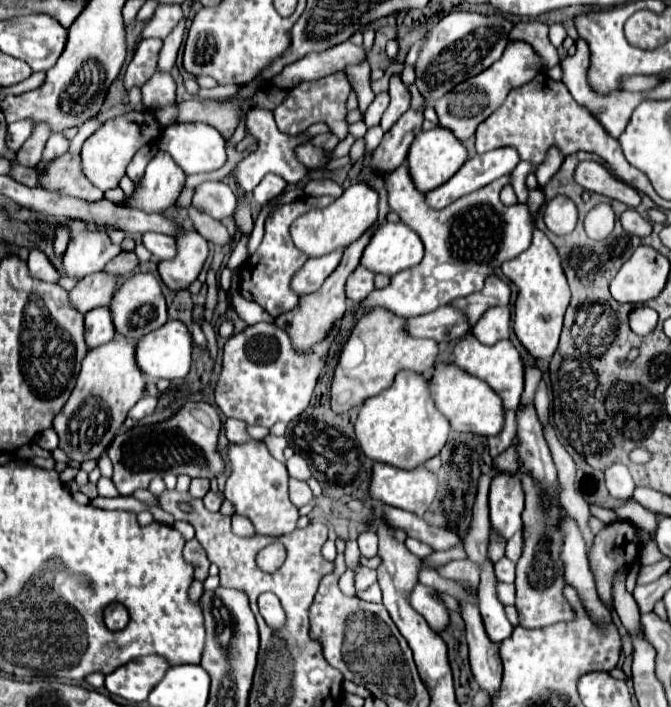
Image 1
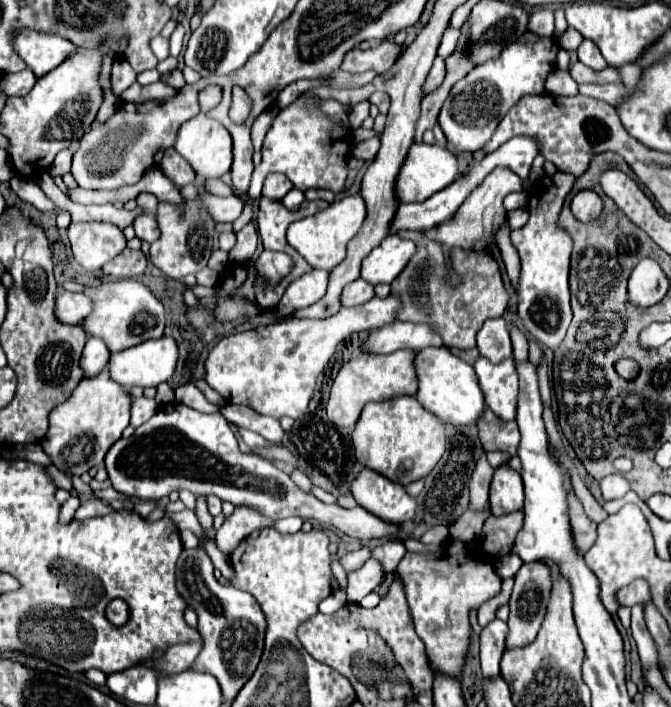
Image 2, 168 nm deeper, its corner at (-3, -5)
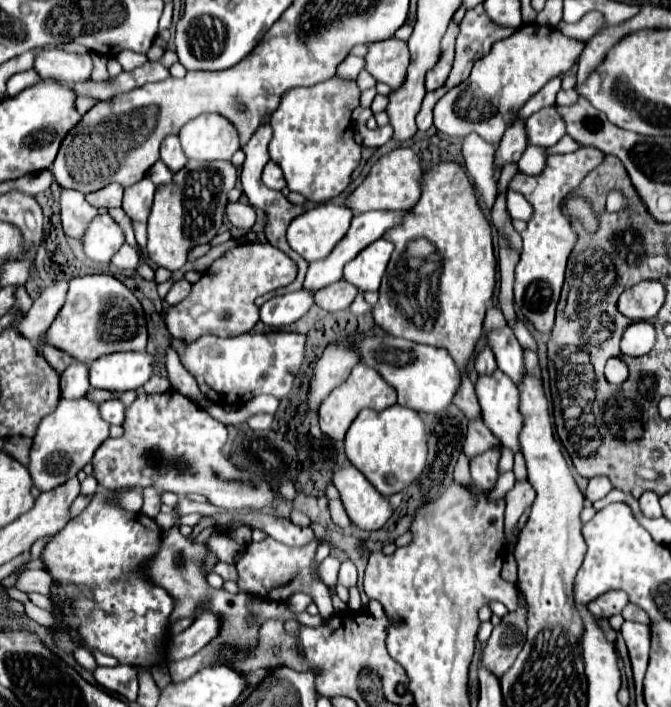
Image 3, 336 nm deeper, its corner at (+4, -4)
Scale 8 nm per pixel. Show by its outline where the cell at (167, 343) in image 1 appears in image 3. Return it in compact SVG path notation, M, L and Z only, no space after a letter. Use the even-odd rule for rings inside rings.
M115 352L89 366L91 388L109 392L139 390L153 374L153 356L147 352Z

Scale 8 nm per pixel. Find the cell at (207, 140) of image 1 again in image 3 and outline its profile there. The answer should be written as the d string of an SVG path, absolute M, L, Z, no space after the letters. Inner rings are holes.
M221 114L193 118L181 128L179 138L187 158L195 160L231 160L239 150L237 128Z

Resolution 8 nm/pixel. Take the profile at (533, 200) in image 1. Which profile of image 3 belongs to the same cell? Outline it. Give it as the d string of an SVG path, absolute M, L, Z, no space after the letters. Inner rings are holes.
M593 146L579 148L573 154L551 154L543 174L527 176L517 172L509 182L509 190L521 192L535 208L535 216L529 220L527 230L521 232L523 252L519 264L515 266L515 306L519 306L519 312L539 332L553 330L555 306L563 286L567 258L577 242L577 234L573 232L571 220L563 212L563 204L567 196L571 196L573 190L581 184L581 180L603 162L603 158L605 154Z

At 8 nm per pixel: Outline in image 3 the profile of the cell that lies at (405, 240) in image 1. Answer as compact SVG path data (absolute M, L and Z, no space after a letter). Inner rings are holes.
M379 238L377 242L369 244L361 254L357 254L351 262L345 264L343 278L359 288L359 292L377 290L381 284L381 276L387 268L387 262L391 258L393 244L385 238Z

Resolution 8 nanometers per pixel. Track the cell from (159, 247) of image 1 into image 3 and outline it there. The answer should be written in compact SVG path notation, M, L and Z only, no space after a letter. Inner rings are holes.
M143 178L141 182L137 182L135 186L125 188L125 196L123 196L123 210L127 212L127 216L131 220L137 222L147 222L147 216L151 212L151 204L153 204L153 194L155 194L156 186L149 180Z

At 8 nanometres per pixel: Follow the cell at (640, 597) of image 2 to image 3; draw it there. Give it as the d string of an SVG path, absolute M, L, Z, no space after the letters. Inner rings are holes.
M613 590L613 592L607 592L607 594L599 596L597 600L589 602L587 610L593 614L593 618L601 620L601 618L611 618L615 614L621 614L621 610L625 608L627 602L629 602L629 598L625 592Z

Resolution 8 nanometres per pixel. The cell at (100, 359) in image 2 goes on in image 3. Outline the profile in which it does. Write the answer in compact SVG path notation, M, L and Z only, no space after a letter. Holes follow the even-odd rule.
M73 362L61 374L61 398L81 398L89 392L89 366L81 362Z

